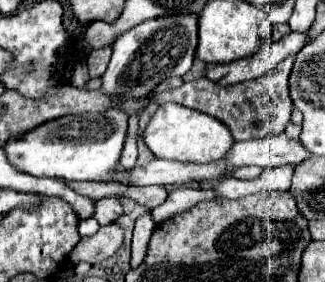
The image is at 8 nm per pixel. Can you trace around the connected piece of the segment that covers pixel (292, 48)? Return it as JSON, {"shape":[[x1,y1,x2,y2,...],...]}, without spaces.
{"shape":[[290,32,278,42,266,42,256,54,248,58,240,58,230,64,210,64,206,76,210,80,218,80,218,84,238,84,252,80,274,70,282,60,286,60,290,54,298,54,306,44,308,36,304,32]]}

